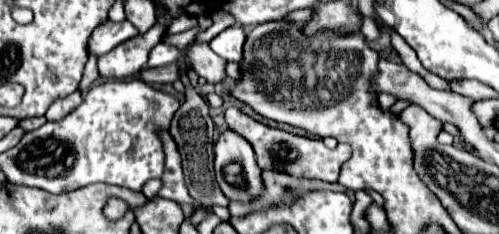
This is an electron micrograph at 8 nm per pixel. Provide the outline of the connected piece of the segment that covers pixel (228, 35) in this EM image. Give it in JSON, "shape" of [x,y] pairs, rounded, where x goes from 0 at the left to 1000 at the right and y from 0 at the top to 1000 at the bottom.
{"shape":[[[461,111],[453,128],[445,128],[433,162],[425,162],[421,205],[445,239],[449,256],[461,265],[481,265],[485,256],[485,188],[493,171],[493,137],[485,111]]]}

